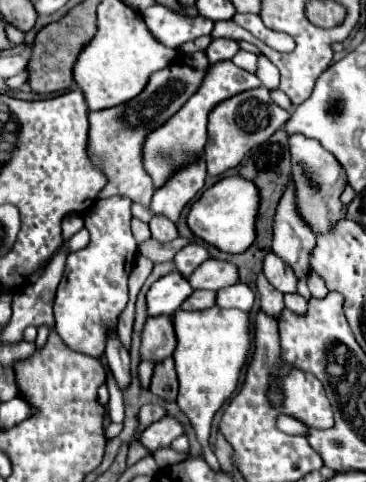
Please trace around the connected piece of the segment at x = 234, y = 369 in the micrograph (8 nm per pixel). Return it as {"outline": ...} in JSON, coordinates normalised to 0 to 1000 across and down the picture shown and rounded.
{"outline":[[[590,633],[552,645],[492,641],[470,654],[470,674],[481,691],[481,724],[470,741],[492,795],[486,844],[519,869],[552,936],[579,940],[568,923],[579,865],[645,807],[656,766],[667,761],[683,724],[678,649],[656,641],[601,641]]]}

